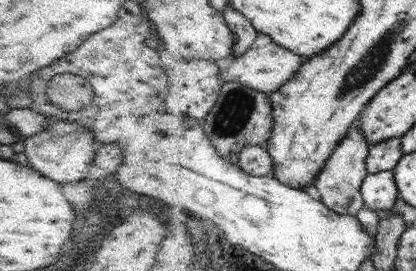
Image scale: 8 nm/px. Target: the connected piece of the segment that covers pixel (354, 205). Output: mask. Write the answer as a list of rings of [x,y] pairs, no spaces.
[[[357,122],[315,182],[322,201],[339,214],[359,216],[359,212],[367,207],[362,190],[365,179],[370,175],[368,160],[372,146],[368,139],[369,136],[365,134],[365,130],[361,130],[361,124]]]

